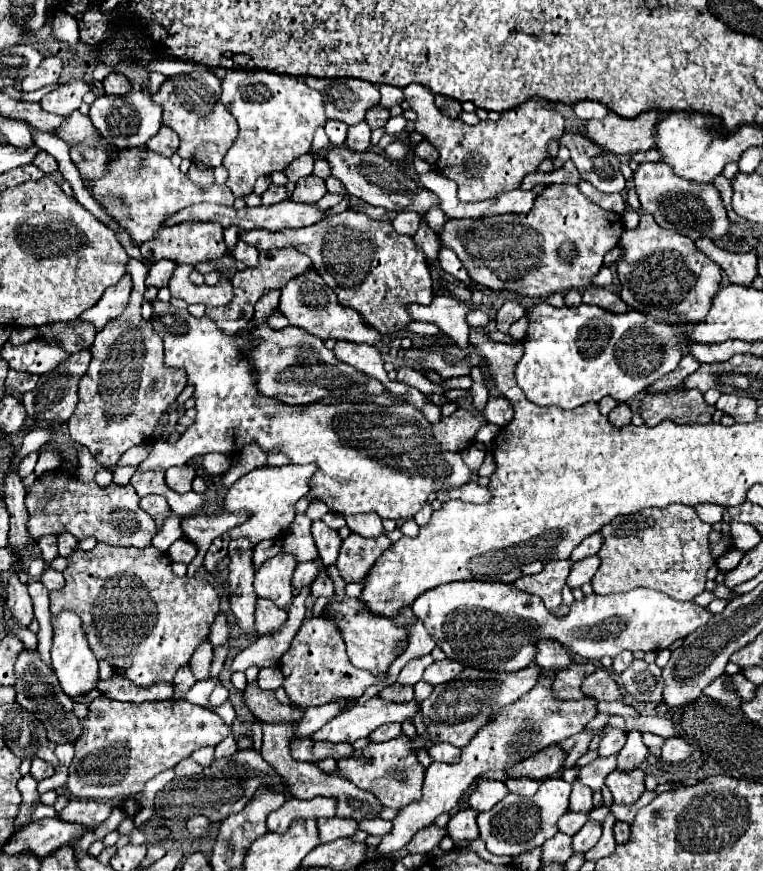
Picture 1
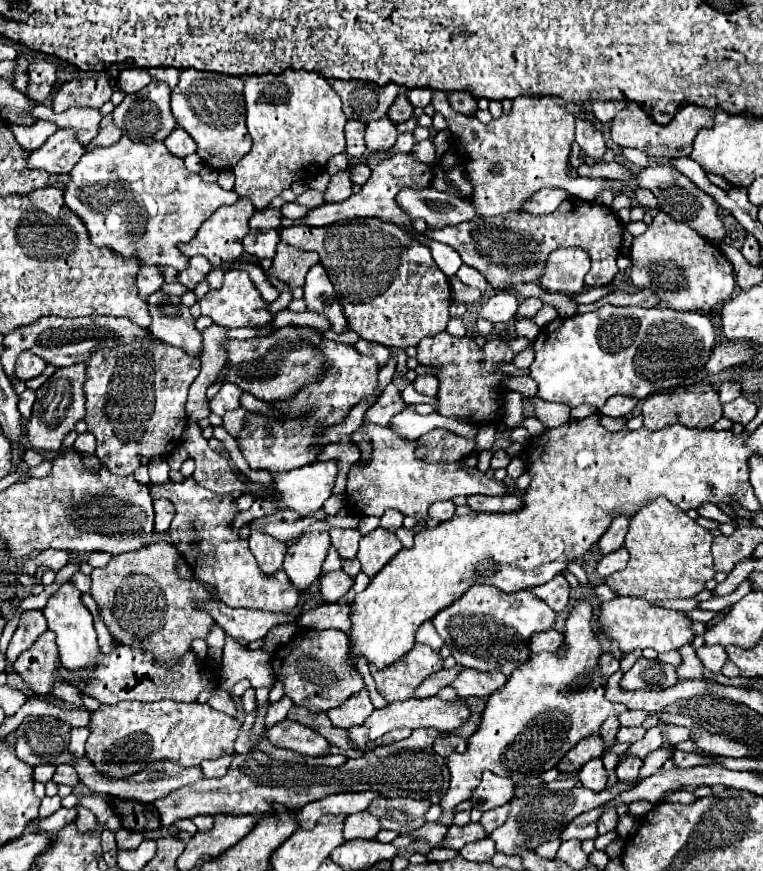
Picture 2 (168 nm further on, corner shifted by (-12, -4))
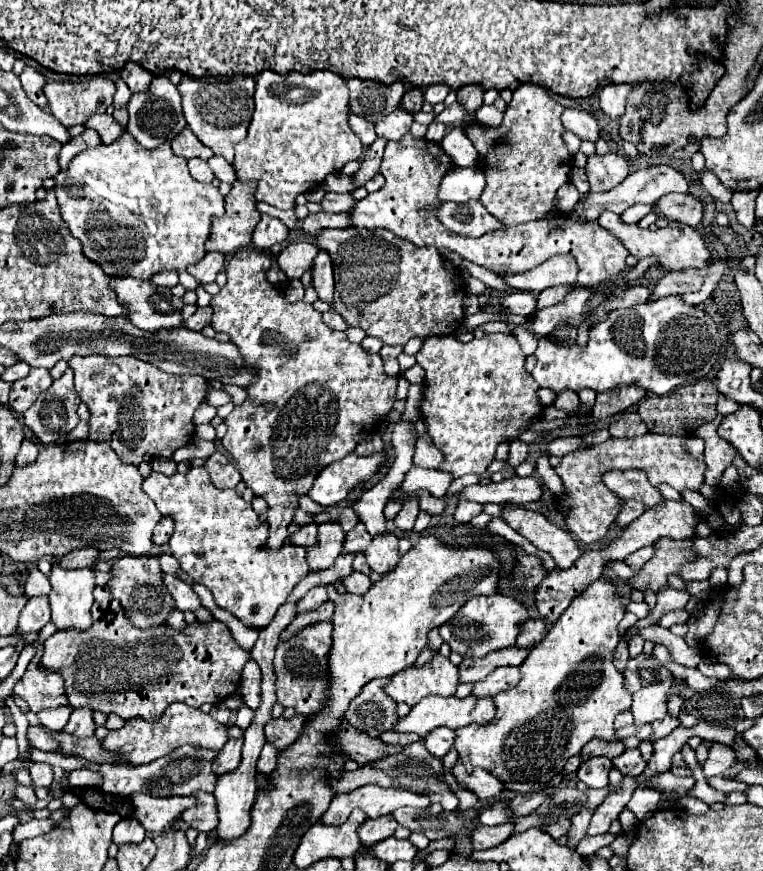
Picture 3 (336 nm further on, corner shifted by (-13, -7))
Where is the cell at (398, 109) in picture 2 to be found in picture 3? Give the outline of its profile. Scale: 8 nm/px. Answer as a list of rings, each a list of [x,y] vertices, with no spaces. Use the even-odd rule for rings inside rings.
[[[409,88],[403,96],[403,102],[401,106],[407,110],[407,112],[421,112],[421,106],[423,106],[423,90],[421,88]]]

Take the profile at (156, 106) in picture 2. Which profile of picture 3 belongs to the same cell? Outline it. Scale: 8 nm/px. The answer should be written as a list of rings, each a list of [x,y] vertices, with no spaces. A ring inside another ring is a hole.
[[[167,74],[155,76],[149,90],[141,94],[133,94],[127,104],[127,110],[129,110],[127,132],[145,148],[157,148],[163,142],[171,142],[187,126],[181,110],[181,94],[177,86],[171,84]]]

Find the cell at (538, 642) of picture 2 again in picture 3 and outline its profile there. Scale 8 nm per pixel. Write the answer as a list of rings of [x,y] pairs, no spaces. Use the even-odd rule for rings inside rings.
[[[525,620],[521,624],[521,632],[517,636],[517,646],[523,646],[523,648],[535,646],[545,638],[545,634],[547,634],[545,622],[541,622],[541,620]]]

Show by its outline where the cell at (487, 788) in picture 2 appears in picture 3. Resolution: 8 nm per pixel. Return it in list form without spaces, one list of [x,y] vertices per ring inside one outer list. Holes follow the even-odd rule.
[[[457,760],[457,764],[451,768],[451,772],[453,772],[453,776],[457,778],[457,782],[459,782],[463,788],[475,792],[481,800],[495,798],[495,796],[501,794],[501,790],[503,790],[503,784],[501,784],[495,776],[491,776],[487,770],[475,768],[475,770],[467,772],[467,770],[463,768],[461,760]]]

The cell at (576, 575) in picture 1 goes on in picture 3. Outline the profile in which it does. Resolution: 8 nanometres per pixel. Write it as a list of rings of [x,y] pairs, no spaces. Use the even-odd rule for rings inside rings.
[[[647,546],[647,548],[641,548],[641,550],[637,550],[637,552],[633,552],[633,554],[629,554],[627,558],[625,558],[625,564],[629,564],[631,568],[635,568],[635,570],[639,570],[647,560],[651,560],[651,556],[655,554],[655,546]]]

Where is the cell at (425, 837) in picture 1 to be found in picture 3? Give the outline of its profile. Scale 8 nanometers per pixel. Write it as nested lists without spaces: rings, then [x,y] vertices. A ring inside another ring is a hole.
[[[513,822],[507,824],[499,824],[499,826],[479,826],[473,832],[473,848],[475,850],[489,850],[499,846],[501,842],[505,842],[507,838],[513,836]]]

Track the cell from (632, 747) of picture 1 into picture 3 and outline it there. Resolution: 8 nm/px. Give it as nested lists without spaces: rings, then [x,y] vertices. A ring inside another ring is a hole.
[[[671,676],[659,684],[641,688],[637,694],[633,694],[631,710],[635,716],[635,724],[647,724],[647,722],[659,720],[663,714],[667,714],[667,692],[669,692],[673,680],[675,678]]]

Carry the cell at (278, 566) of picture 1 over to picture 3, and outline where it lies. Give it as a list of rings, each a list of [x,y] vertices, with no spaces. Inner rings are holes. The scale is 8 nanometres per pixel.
[[[323,522],[319,524],[317,540],[319,540],[319,546],[307,548],[307,562],[311,570],[329,568],[335,562],[335,558],[343,550],[345,532],[339,526],[339,522]]]

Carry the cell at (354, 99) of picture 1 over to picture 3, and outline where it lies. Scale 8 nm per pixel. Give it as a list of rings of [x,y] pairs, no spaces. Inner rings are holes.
[[[349,78],[347,86],[351,90],[351,112],[357,116],[363,116],[369,122],[377,122],[379,118],[387,116],[395,108],[399,108],[401,98],[405,94],[405,84],[379,84],[373,80],[361,80],[361,78]]]

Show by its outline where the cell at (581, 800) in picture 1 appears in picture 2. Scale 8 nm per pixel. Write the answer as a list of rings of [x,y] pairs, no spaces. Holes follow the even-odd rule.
[[[592,759],[592,761],[588,761],[588,763],[580,769],[578,779],[580,779],[580,783],[582,783],[584,787],[588,787],[588,789],[592,789],[592,791],[596,791],[596,793],[602,791],[602,789],[606,789],[606,785],[608,785],[608,775],[606,775],[606,771],[604,771],[602,759]]]

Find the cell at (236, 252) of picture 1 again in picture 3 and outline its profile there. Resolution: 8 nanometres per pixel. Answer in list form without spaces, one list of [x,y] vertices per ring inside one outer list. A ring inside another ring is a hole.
[[[261,216],[261,222],[257,224],[253,232],[253,246],[259,250],[269,250],[273,244],[279,244],[287,238],[289,230],[279,218]]]

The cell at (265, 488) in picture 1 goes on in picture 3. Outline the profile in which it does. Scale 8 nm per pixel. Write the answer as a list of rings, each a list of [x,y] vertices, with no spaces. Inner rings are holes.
[[[375,452],[369,456],[349,454],[343,460],[323,468],[323,472],[315,478],[313,488],[309,490],[309,498],[321,506],[335,506],[343,502],[353,488],[367,484],[373,476],[377,476],[383,464],[387,464],[385,452]]]

